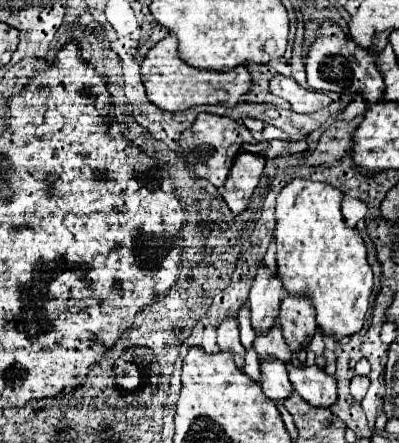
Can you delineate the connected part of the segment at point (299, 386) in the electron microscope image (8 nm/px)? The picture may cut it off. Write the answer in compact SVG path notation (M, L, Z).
M288 362L286 366L288 366L288 376L294 386L294 392L298 392L306 402L324 408L336 402L336 380L334 376L326 374L324 368L314 364L300 370L292 362Z

